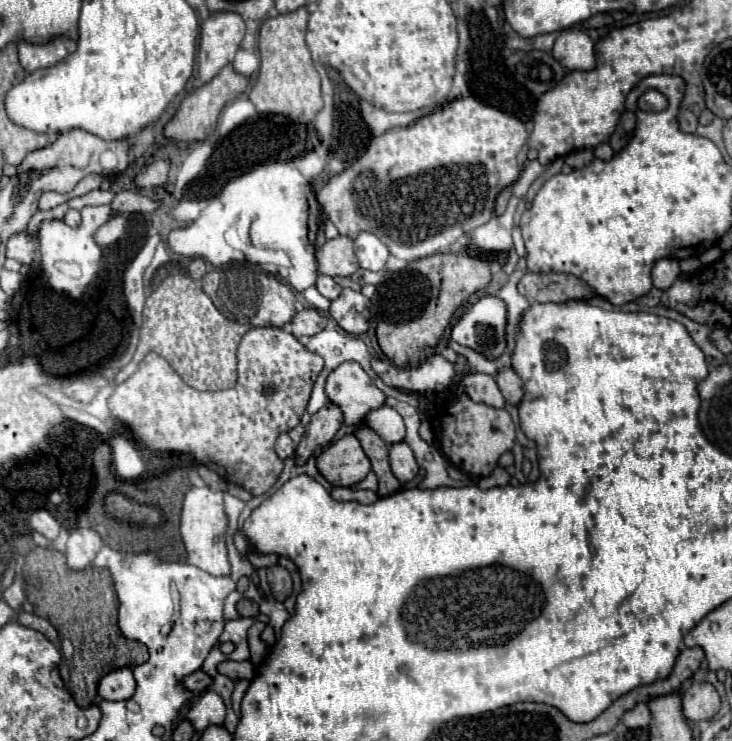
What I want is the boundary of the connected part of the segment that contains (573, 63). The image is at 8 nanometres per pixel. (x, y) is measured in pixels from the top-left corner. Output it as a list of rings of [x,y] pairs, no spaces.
[[[564,30],[552,48],[552,56],[566,70],[592,70],[594,68],[594,44],[588,34],[580,30]]]

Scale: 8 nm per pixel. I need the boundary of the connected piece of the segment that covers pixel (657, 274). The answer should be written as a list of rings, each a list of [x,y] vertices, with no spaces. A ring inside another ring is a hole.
[[[664,258],[664,260],[658,260],[652,268],[652,280],[654,280],[654,286],[660,288],[660,290],[666,290],[674,280],[676,276],[680,274],[680,266],[678,266],[678,260],[674,258]]]

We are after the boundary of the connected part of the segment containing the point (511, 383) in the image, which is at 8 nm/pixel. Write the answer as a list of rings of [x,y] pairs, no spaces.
[[[504,368],[504,370],[500,370],[500,374],[496,376],[496,382],[498,382],[498,386],[500,386],[500,390],[502,390],[506,402],[512,404],[512,406],[518,406],[520,400],[522,400],[522,396],[524,396],[520,376],[518,376],[512,368]]]

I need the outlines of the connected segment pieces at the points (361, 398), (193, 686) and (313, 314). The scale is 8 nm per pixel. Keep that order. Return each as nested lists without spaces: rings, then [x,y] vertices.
[[[344,362],[330,372],[326,396],[342,410],[346,426],[360,426],[370,410],[386,402],[386,394],[372,384],[358,362]]]
[[[196,670],[196,672],[188,674],[186,678],[182,678],[182,686],[184,686],[186,690],[190,690],[190,692],[202,692],[202,690],[208,688],[210,682],[212,682],[212,680],[210,680],[208,674],[204,674],[202,670]]]
[[[304,308],[302,312],[298,312],[292,318],[292,334],[296,338],[306,338],[306,336],[314,336],[318,334],[322,328],[326,326],[326,318],[314,310],[314,308]]]

